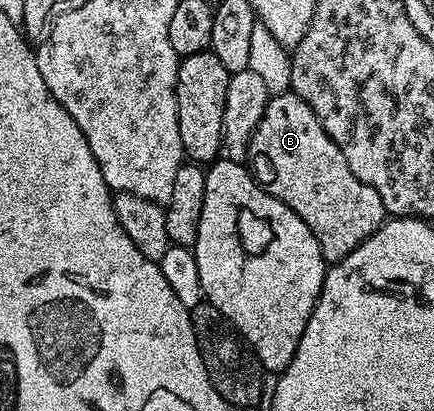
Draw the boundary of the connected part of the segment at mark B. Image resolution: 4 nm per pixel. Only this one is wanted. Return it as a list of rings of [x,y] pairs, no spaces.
[[[297,94],[269,97],[266,112],[248,145],[247,165],[263,190],[302,216],[306,228],[318,240],[325,263],[342,261],[386,221],[382,196],[350,172],[350,164],[346,164],[338,144],[330,140],[310,104]]]

